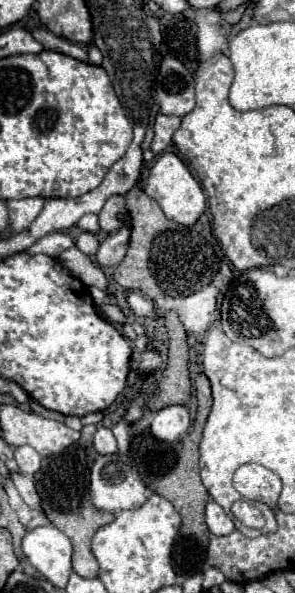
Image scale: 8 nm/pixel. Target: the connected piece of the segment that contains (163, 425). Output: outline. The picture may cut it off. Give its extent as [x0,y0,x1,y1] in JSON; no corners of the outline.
[150,405,190,443]

